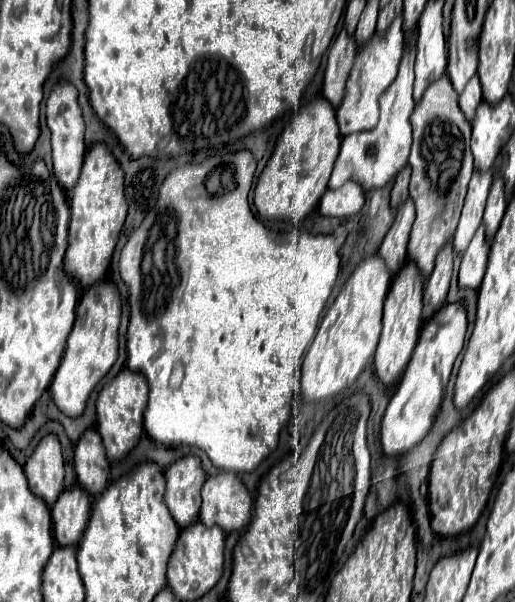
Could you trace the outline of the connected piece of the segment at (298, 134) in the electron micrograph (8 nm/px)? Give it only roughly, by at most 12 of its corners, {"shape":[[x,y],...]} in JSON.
{"shape":[[315,97],[285,127],[257,181],[265,219],[303,221],[339,147]]}

